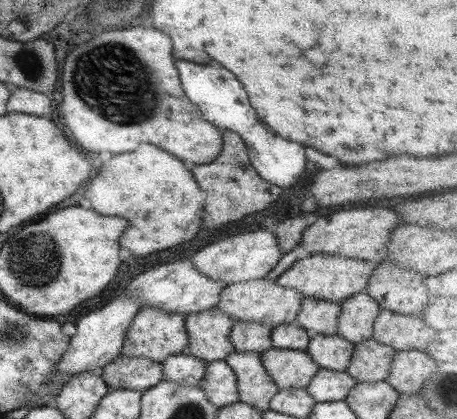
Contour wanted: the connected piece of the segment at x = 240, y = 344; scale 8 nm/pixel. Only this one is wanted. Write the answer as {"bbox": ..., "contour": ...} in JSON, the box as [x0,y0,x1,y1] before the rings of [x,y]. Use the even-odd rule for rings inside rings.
{"bbox":[229,320,272,352],"contour":[[[236,320],[231,327],[229,341],[237,352],[265,352],[272,347],[270,341],[270,326],[257,321]]]}

